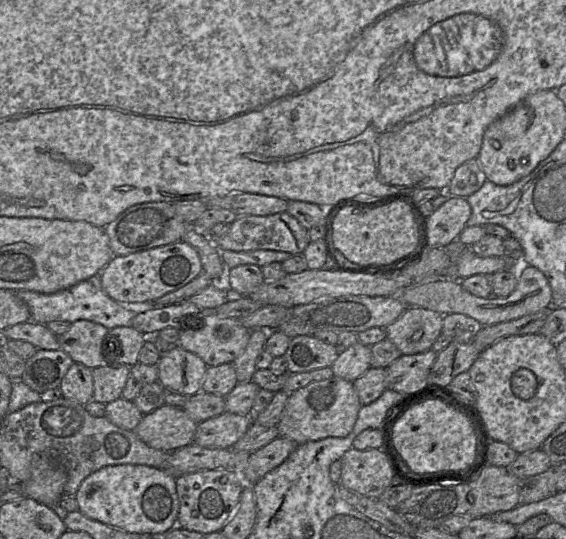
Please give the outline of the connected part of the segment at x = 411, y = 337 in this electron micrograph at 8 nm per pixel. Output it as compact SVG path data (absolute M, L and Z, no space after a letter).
M407 307L401 316L386 327L386 337L402 355L431 350L442 333L443 315L419 307Z

